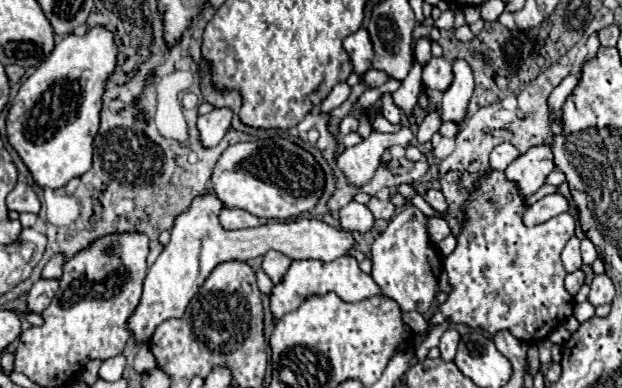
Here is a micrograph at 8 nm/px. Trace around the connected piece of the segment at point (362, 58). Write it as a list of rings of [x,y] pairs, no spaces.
[[[358,29],[356,33],[348,35],[344,39],[344,49],[346,53],[350,55],[352,59],[352,65],[354,65],[354,73],[356,75],[362,75],[370,69],[370,61],[372,61],[372,43],[370,43],[370,37],[368,37],[368,31],[366,29]]]

